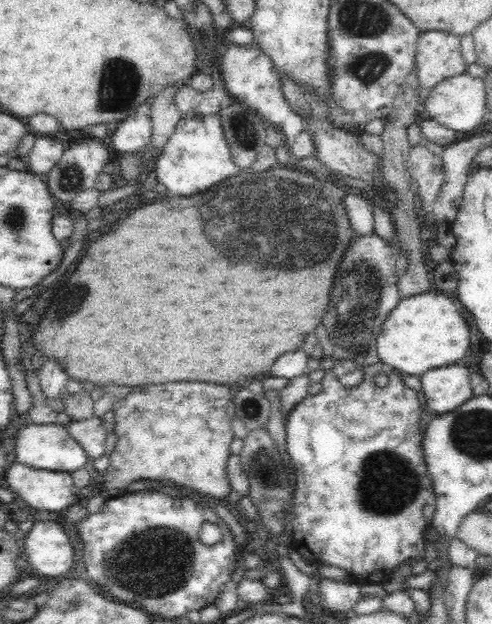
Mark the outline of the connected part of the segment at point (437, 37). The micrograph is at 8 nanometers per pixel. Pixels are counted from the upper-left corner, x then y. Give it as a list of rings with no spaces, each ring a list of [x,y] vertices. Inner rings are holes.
[[[421,31],[414,56],[418,96],[427,99],[431,89],[450,76],[466,72],[460,38],[440,31]]]

